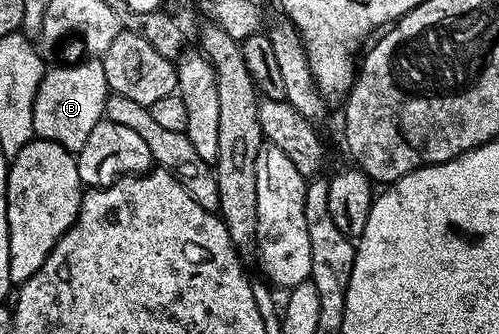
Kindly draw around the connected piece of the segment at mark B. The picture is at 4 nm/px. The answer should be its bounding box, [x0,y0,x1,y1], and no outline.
[33,57,111,153]

